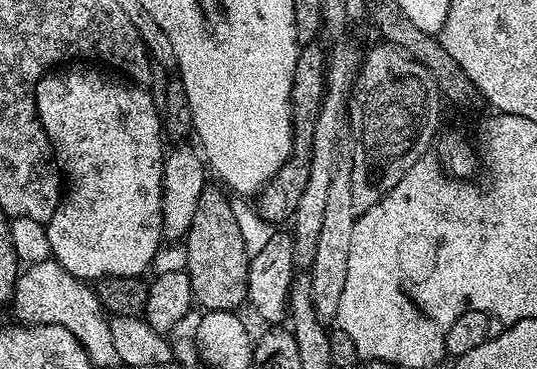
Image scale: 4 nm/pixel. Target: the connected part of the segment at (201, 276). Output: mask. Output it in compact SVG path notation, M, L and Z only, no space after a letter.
M207 185L199 197L199 205L195 205L191 229L183 240L186 257L184 271L189 275L193 301L198 308L236 312L241 309L239 307L246 306L249 298L247 273L251 254L244 247L243 233L232 213L230 196L220 186L217 187Z

